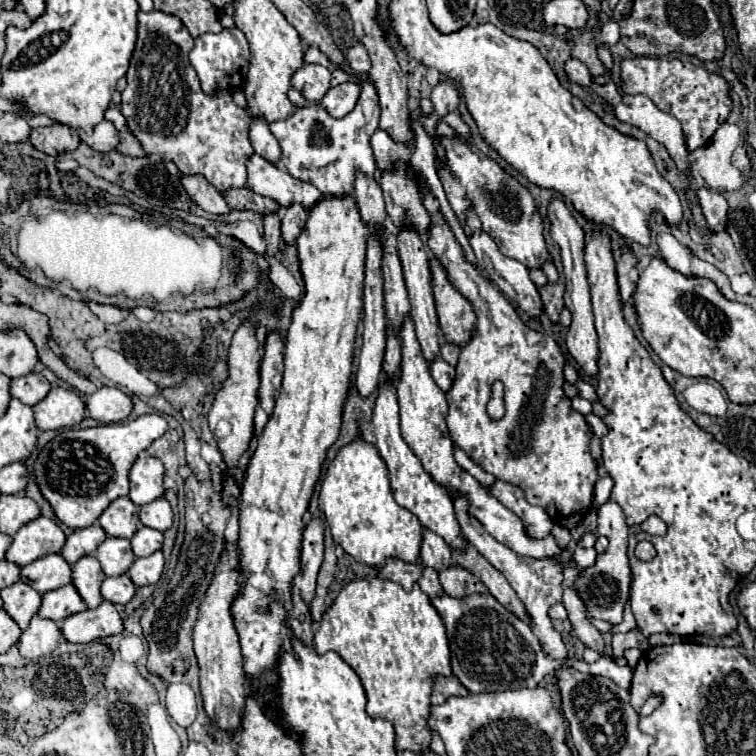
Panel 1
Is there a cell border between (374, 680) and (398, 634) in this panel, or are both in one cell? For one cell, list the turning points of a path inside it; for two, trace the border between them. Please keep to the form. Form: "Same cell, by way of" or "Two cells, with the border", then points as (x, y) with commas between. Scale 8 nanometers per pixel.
Same cell, by way of (403, 672)

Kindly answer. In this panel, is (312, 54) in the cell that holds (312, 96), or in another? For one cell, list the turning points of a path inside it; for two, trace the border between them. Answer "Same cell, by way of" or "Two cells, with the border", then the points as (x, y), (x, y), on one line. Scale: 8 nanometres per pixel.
Two cells, with the border (304, 63), (322, 64), (323, 66), (326, 66), (327, 68), (329, 68), (329, 70), (332, 71)

